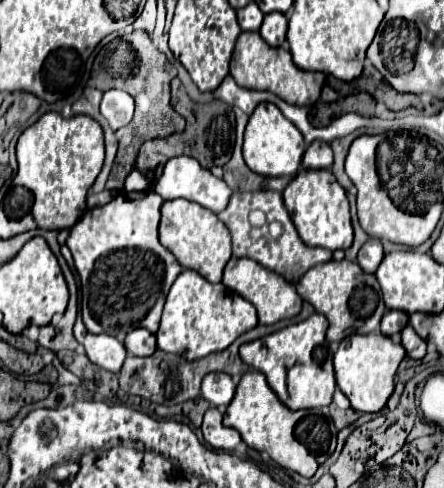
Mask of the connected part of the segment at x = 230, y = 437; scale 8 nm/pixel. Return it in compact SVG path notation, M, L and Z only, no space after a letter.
M210 408L204 414L202 434L212 448L220 448L220 450L234 450L242 442L242 438L234 428L226 428L222 424L222 414L218 412L218 408Z

